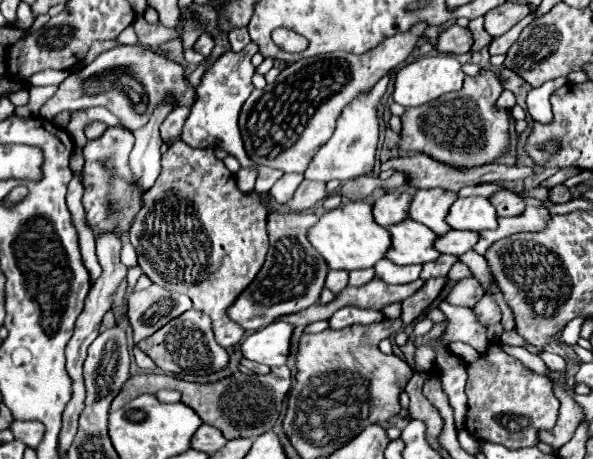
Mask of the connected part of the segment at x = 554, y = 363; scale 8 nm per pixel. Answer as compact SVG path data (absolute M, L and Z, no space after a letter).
M542 351L539 356L544 360L549 370L559 372L565 371L566 362L562 357L546 351Z

